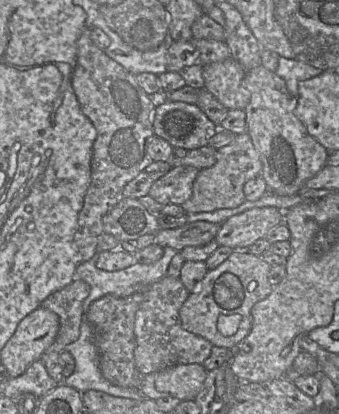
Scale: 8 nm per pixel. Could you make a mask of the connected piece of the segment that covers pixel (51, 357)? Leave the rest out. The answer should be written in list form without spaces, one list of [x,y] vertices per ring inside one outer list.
[[[80,279],[49,295],[41,307],[58,315],[60,327],[56,339],[41,356],[41,360],[50,375],[58,384],[64,376],[60,364],[60,355],[66,347],[78,339],[83,316],[83,302],[90,293],[89,285]]]

